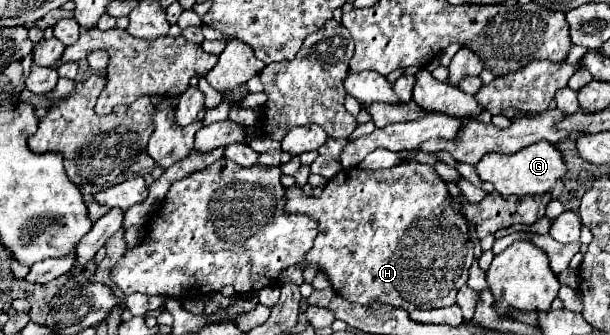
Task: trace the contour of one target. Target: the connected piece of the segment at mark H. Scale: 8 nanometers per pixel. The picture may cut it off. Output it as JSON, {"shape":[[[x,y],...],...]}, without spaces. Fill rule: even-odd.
{"shape":[[[411,160],[387,170],[341,170],[325,184],[319,198],[307,196],[299,186],[292,186],[295,184],[293,176],[282,175],[281,184],[287,188],[285,210],[309,214],[319,224],[315,246],[307,252],[303,266],[317,264],[329,276],[339,296],[357,304],[379,300],[407,312],[455,304],[455,294],[467,284],[467,270],[473,264],[473,240],[469,238],[467,220],[451,206],[445,180],[441,180],[429,164]]]}

